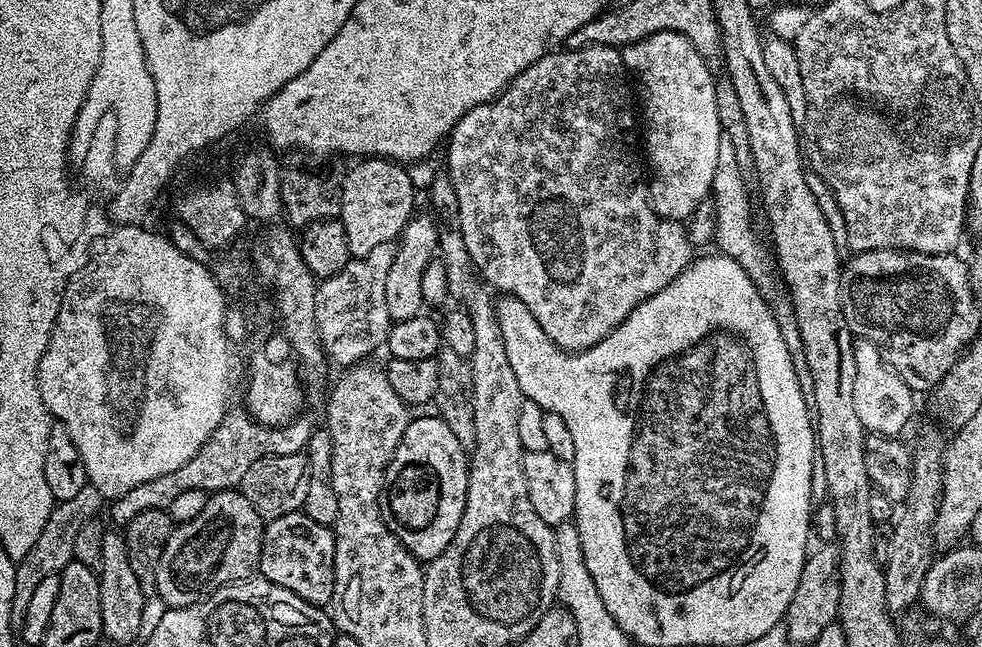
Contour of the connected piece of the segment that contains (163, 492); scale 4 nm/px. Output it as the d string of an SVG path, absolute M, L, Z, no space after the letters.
M229 403L218 429L198 450L198 454L194 454L194 458L190 458L190 462L186 462L186 466L178 466L178 470L170 470L170 474L162 474L162 478L150 478L150 482L142 482L142 486L134 486L134 490L130 490L127 494L119 496L117 500L111 501L112 520L116 523L113 525L127 526L134 518L138 518L138 514L142 514L142 510L154 510L155 508L166 510L172 505L174 498L178 498L178 494L186 494L186 490L202 490L211 494L239 489L246 478L246 470L250 470L250 466L254 466L254 462L258 462L258 458L298 453L307 447L309 438L312 437L314 431L314 423L312 424L306 416L304 414L295 418L289 425L268 427L253 419L243 403Z

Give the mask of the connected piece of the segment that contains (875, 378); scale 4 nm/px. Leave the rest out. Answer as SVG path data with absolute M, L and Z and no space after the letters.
M857 339L854 343L854 406L865 433L899 437L900 431L912 420L912 399L912 389L889 366L879 346L869 340Z

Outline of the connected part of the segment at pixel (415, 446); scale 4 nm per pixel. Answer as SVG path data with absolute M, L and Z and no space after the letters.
M441 416L409 419L406 434L402 434L402 442L398 442L398 450L394 450L384 472L380 509L388 529L417 560L438 558L450 546L466 506L469 463L466 449Z

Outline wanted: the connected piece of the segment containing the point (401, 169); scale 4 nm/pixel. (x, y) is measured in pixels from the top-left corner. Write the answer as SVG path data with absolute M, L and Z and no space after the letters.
M364 158L344 174L340 193L339 219L346 230L346 242L353 257L365 256L374 246L393 243L406 222L414 215L418 189L411 182L409 169L403 163L383 158Z

